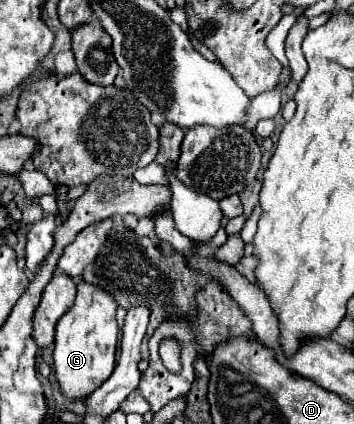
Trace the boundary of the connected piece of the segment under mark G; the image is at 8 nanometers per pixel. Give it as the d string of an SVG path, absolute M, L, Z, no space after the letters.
M85 280L77 282L77 296L73 306L61 316L55 328L55 376L67 398L89 396L99 388L115 368L115 352L119 340L119 324L115 318L117 302L115 296L89 284Z

